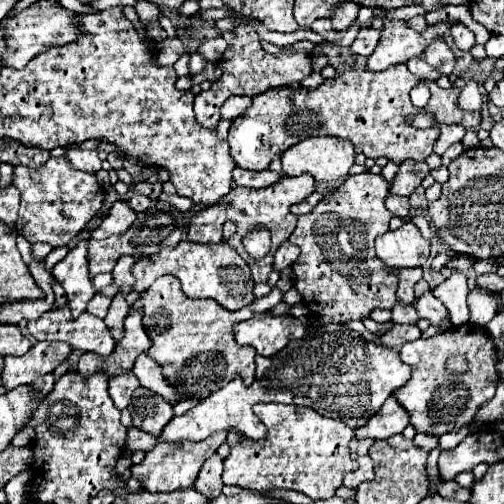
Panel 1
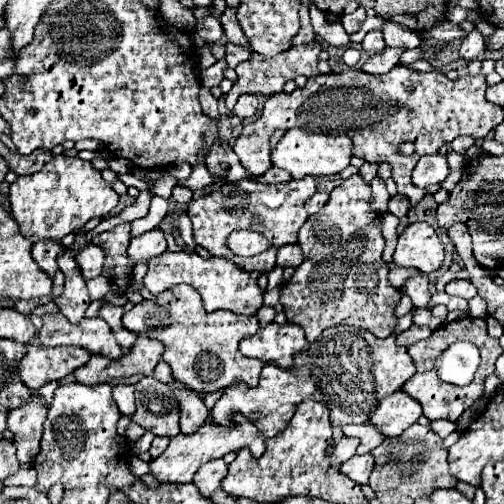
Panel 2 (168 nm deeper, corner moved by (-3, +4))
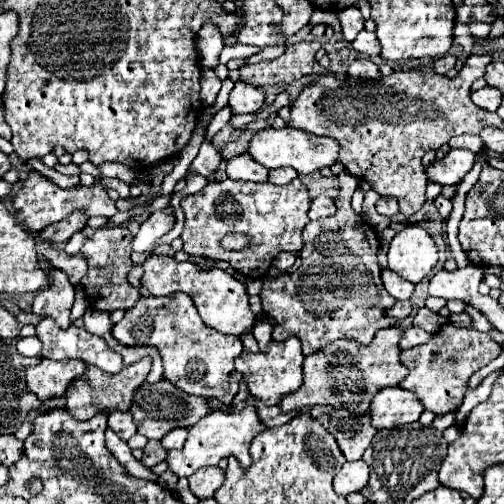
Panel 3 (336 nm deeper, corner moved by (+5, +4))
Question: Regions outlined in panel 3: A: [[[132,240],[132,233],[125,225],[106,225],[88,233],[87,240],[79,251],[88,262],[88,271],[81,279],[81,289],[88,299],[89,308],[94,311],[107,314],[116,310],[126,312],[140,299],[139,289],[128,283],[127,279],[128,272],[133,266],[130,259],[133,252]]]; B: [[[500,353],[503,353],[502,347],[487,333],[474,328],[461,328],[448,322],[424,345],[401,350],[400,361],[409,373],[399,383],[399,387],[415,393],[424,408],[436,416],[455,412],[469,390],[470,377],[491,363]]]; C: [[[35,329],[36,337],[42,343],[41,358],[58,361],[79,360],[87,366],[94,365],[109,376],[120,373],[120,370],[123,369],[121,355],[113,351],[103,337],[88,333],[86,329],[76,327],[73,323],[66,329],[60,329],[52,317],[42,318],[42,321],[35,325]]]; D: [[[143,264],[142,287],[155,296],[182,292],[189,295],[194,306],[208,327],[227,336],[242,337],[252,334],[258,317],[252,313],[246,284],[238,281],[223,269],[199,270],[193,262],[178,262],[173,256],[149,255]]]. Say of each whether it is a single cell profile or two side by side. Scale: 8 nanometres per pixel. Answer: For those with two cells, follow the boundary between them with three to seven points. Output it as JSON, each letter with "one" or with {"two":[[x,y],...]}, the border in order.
{"A":"one","B":"one","C":"one","D":"one"}

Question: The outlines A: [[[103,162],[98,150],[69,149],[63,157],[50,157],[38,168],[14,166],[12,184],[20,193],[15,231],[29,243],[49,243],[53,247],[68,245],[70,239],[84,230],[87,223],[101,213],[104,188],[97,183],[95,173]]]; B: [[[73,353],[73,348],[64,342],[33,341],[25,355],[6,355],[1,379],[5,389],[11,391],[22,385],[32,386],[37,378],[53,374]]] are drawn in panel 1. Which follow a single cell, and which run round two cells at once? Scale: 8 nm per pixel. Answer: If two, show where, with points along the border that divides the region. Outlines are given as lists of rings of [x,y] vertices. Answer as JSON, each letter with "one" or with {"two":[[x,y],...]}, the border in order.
{"A":{"two":[[63,156],[76,168],[94,175]]},"B":"one"}

